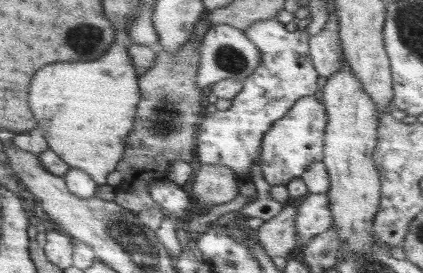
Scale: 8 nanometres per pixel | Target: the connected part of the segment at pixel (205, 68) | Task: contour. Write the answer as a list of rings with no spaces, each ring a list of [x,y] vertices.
[[[214,25],[203,37],[196,84],[207,90],[220,80],[230,78],[243,80],[250,76],[258,65],[260,65],[260,48],[244,35],[243,30],[230,25]]]

